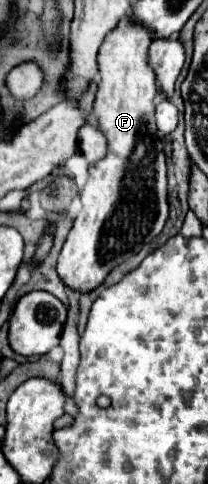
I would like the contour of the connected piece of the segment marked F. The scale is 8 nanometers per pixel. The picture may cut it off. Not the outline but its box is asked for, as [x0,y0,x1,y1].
[57,16,167,292]

